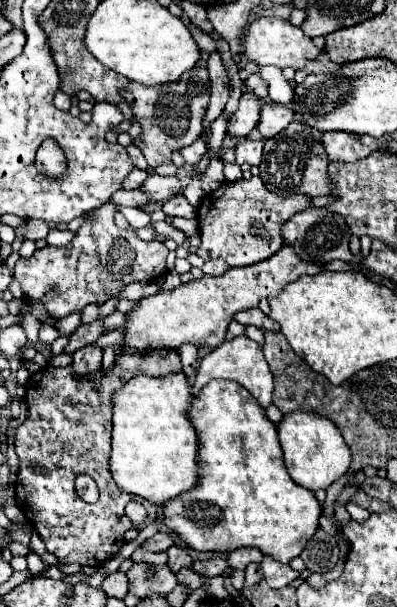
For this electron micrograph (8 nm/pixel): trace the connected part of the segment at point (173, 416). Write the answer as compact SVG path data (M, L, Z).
M183 372L163 378L137 376L113 394L109 472L121 490L163 506L197 484L199 440L187 418L191 400L193 396Z

